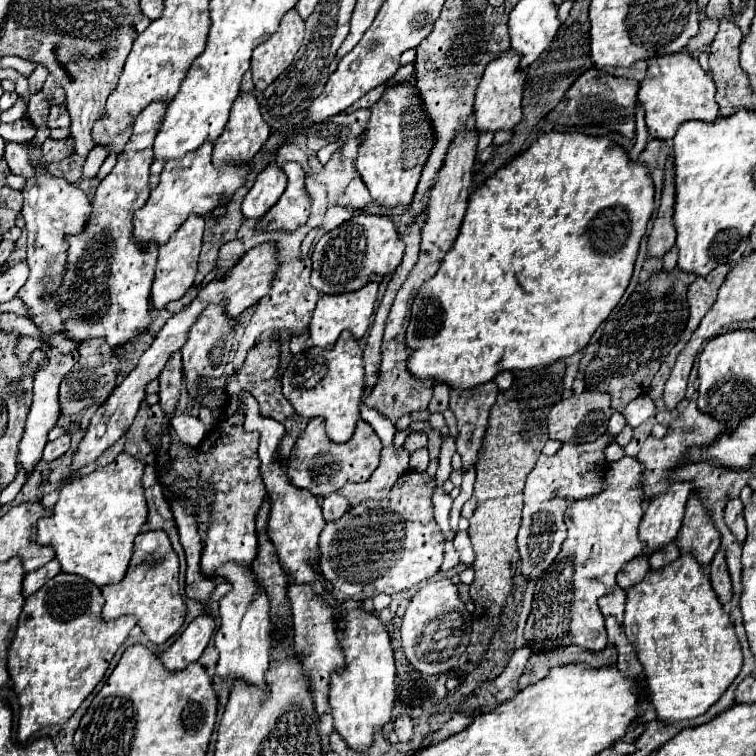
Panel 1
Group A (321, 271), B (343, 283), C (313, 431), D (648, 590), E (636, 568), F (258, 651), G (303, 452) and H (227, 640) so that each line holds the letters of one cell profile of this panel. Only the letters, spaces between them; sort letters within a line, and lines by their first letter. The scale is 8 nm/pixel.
A B
C G
D
E
F H

